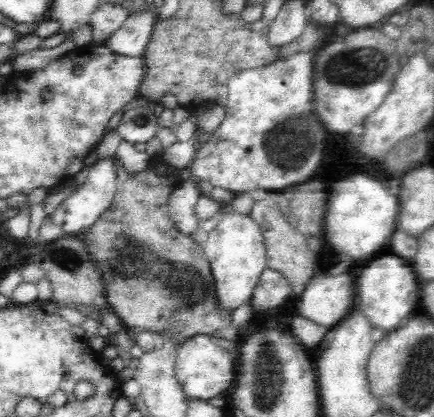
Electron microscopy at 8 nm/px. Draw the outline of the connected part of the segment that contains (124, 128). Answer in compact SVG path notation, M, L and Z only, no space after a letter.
M137 106L123 112L121 124L115 130L123 141L133 145L147 143L156 136L158 125L153 106Z

